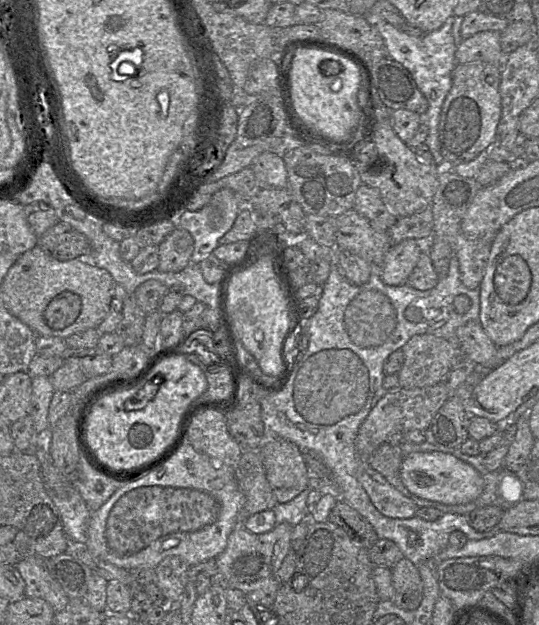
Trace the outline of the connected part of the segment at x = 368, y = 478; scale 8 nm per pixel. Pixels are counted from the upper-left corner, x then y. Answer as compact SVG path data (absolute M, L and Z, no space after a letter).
M363 466L360 483L371 502L383 515L391 518L411 518L416 515L417 504L403 495L371 466Z

